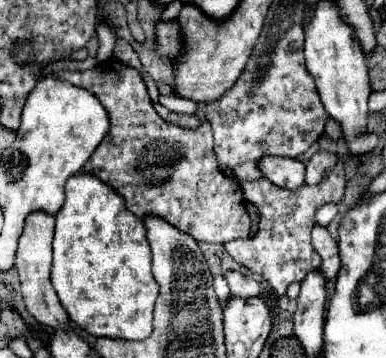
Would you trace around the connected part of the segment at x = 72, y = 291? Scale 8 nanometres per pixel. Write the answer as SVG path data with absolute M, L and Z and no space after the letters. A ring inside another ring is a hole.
M84 172L66 180L66 202L56 214L52 286L74 324L92 336L144 340L152 334L152 312L158 298L158 284L152 276L152 250L146 240L144 222L124 208L124 200L120 200L108 184L100 184L100 180Z

